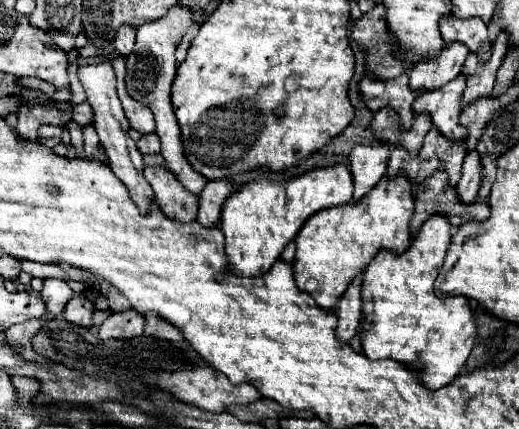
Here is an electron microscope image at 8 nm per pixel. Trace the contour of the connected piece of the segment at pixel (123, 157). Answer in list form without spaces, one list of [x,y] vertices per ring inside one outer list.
[[[106,61],[106,63],[98,63],[98,65],[84,65],[80,71],[78,71],[78,77],[84,85],[84,91],[86,91],[86,97],[94,109],[94,127],[98,131],[98,137],[104,145],[104,151],[110,159],[110,169],[112,173],[126,185],[128,193],[130,193],[130,199],[134,199],[134,203],[138,203],[140,211],[146,215],[146,211],[150,211],[150,203],[156,201],[156,195],[150,187],[150,183],[146,183],[144,175],[142,175],[142,167],[144,167],[144,161],[142,161],[142,153],[138,151],[136,147],[136,141],[128,135],[128,119],[122,111],[122,105],[120,105],[120,99],[116,95],[116,75],[114,75],[114,69],[112,69],[112,63]]]

